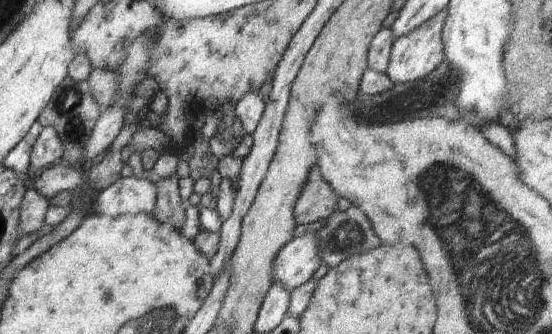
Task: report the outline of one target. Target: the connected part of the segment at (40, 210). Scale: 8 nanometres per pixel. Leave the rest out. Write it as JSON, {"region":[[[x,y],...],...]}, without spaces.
{"region":[[[30,185],[25,191],[17,221],[20,239],[25,235],[38,233],[45,229],[45,213],[49,207],[49,201]]]}

